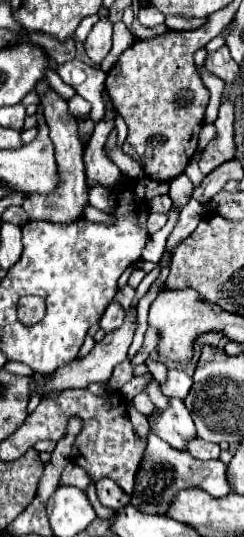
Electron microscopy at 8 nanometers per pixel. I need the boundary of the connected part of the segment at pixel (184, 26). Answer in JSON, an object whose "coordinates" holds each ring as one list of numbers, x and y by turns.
{"coordinates":[[167,16,164,24,170,30,191,31,202,26,207,19,191,18,187,19,181,16]]}

